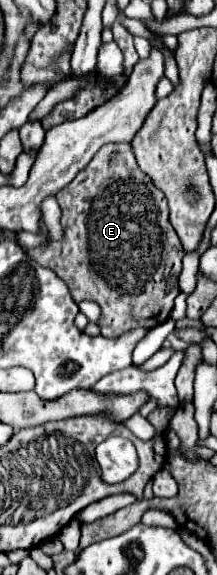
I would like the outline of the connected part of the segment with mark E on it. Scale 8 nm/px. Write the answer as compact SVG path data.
M103 146L93 156L93 160L73 178L73 182L57 192L57 202L61 206L63 238L59 242L51 240L41 220L39 234L45 238L45 244L27 248L27 254L45 268L55 270L57 276L63 278L71 288L75 302L93 300L101 306L101 318L97 322L97 326L101 328L101 336L115 338L131 328L155 328L163 324L173 310L175 296L179 294L177 280L181 274L181 258L185 256L185 250L177 238L175 228L169 222L165 194L135 164L131 146Z

